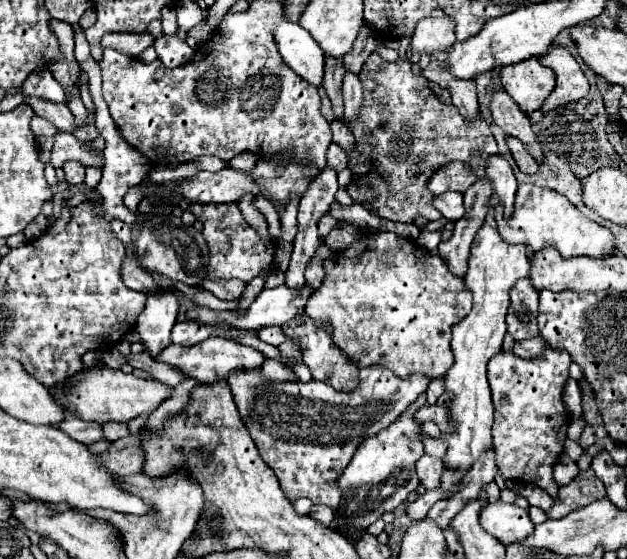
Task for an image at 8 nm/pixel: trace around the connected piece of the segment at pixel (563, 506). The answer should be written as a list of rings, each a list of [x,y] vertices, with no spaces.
[[[582,471],[576,481],[560,487],[560,497],[554,507],[548,511],[548,517],[560,519],[578,507],[586,507],[586,503],[594,503],[594,499],[606,497],[606,489],[600,479],[596,479],[594,471]]]

